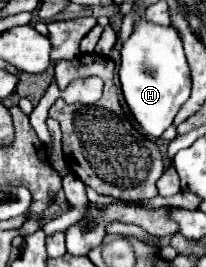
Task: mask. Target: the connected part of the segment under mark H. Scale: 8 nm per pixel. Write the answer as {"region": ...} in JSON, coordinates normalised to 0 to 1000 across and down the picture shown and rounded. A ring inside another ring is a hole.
{"region":[[[689,64],[660,94],[641,131],[592,161],[583,184],[592,236],[583,236],[583,311],[602,371],[689,468],[699,498],[728,521],[767,521],[845,453],[874,401],[922,363],[922,251],[893,206],[883,146],[845,101],[796,101],[718,79]]]}

